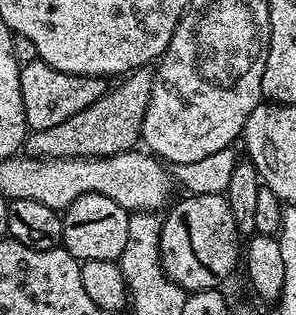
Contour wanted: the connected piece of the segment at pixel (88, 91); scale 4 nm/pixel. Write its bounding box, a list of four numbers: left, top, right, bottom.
[20,58,109,131]

